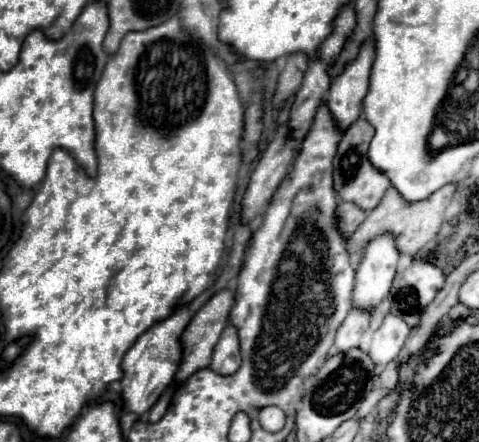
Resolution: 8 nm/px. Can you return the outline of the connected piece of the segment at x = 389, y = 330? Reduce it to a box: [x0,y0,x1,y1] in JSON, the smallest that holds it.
[368,314,410,364]

